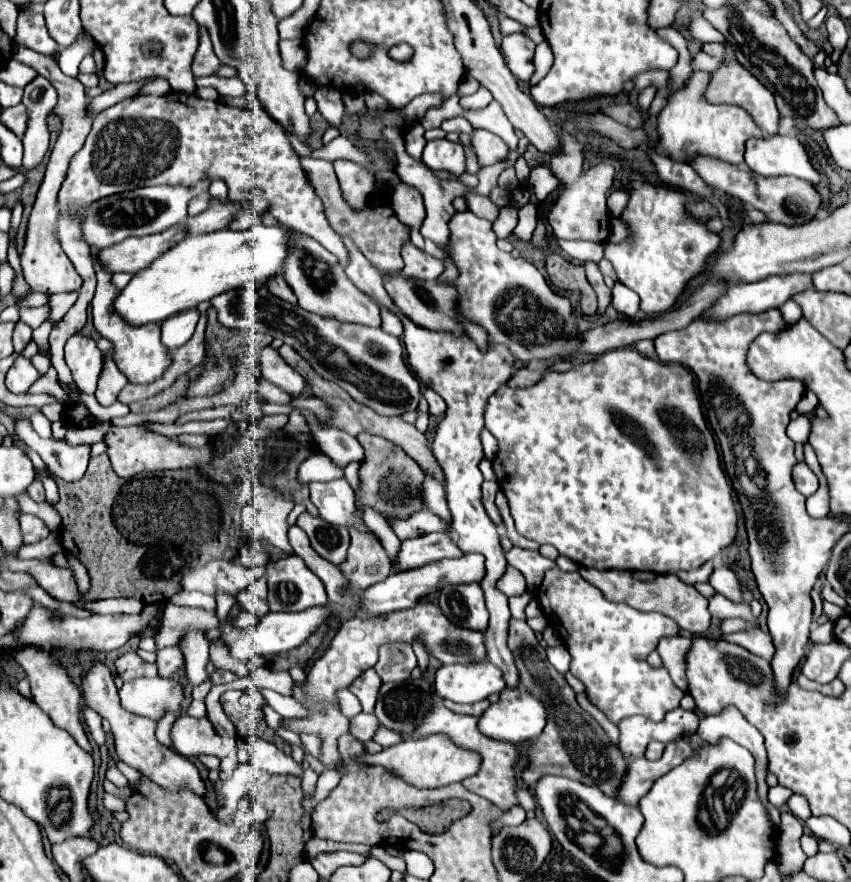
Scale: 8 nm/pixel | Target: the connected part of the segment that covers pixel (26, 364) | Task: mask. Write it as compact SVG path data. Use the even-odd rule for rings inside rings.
M20 354L12 368L6 372L6 388L14 394L26 394L36 378L40 378L38 370L32 366L28 358Z

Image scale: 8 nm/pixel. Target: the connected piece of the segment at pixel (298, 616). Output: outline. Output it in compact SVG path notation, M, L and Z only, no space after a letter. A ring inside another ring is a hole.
M314 606L314 608L302 610L302 612L268 612L252 628L246 628L240 632L240 636L228 646L230 656L234 656L236 660L242 660L242 662L248 662L254 654L272 656L278 652L288 652L288 650L300 646L328 616L330 616L330 610L326 606Z

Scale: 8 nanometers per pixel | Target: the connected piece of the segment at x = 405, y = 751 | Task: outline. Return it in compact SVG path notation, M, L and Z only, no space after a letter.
M434 734L428 738L420 738L420 740L404 740L400 744L384 748L382 752L362 754L355 759L366 764L384 766L394 776L402 778L404 782L410 782L412 786L416 786L420 790L432 790L432 788L442 788L442 786L454 784L454 782L462 782L462 778L476 774L476 770L480 766L480 756L476 752L458 748L444 734Z

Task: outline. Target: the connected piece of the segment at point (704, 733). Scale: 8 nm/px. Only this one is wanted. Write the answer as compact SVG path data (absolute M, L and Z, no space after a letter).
M726 706L726 710L722 710L718 714L704 716L700 720L698 734L706 742L712 742L712 744L720 744L722 738L730 738L730 740L734 740L736 744L748 748L754 754L758 796L760 796L760 802L766 806L772 828L778 828L780 826L780 810L776 806L772 806L770 800L768 800L768 784L766 784L768 758L766 758L766 748L764 748L762 734L752 724L748 724L746 718L734 706Z

